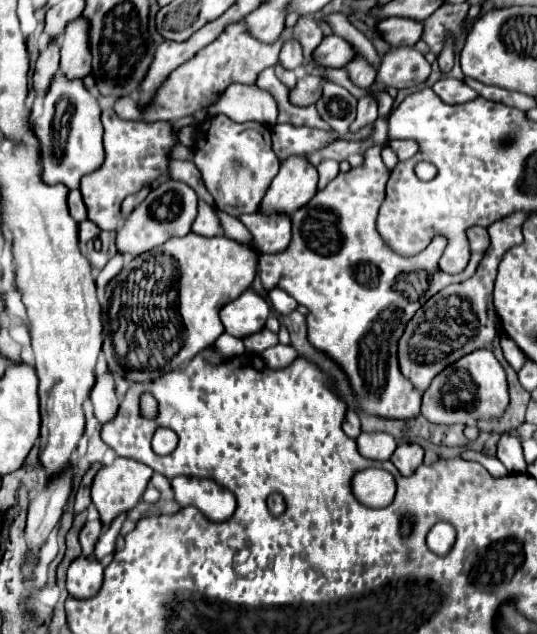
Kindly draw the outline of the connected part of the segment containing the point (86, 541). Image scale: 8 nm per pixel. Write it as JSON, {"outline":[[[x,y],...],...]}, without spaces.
{"outline":[[[87,520],[87,524],[83,526],[81,534],[79,534],[79,542],[81,542],[81,548],[83,548],[83,554],[81,556],[93,556],[93,550],[95,550],[95,542],[99,540],[99,534],[101,534],[101,520]]]}

